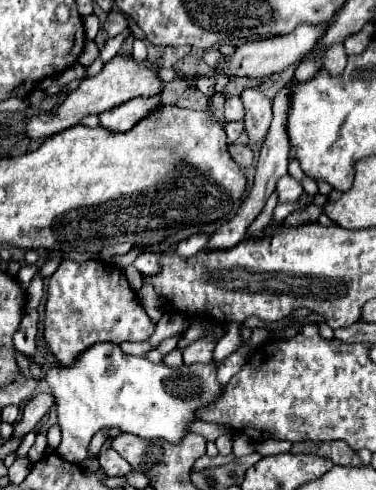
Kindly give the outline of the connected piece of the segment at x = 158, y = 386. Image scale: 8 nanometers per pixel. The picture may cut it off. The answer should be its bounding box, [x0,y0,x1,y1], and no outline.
[45,342,221,464]

